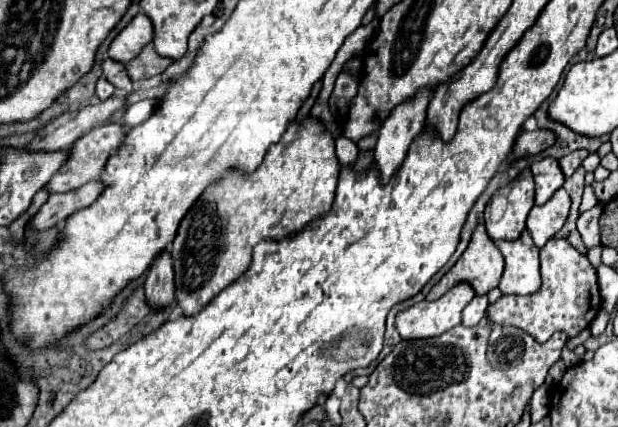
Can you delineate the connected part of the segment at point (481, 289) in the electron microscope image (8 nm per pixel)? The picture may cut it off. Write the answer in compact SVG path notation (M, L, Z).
M477 225L467 251L447 271L441 281L431 289L427 301L435 301L445 295L457 283L469 283L477 295L489 293L499 285L503 275L503 255L485 231L485 225Z

